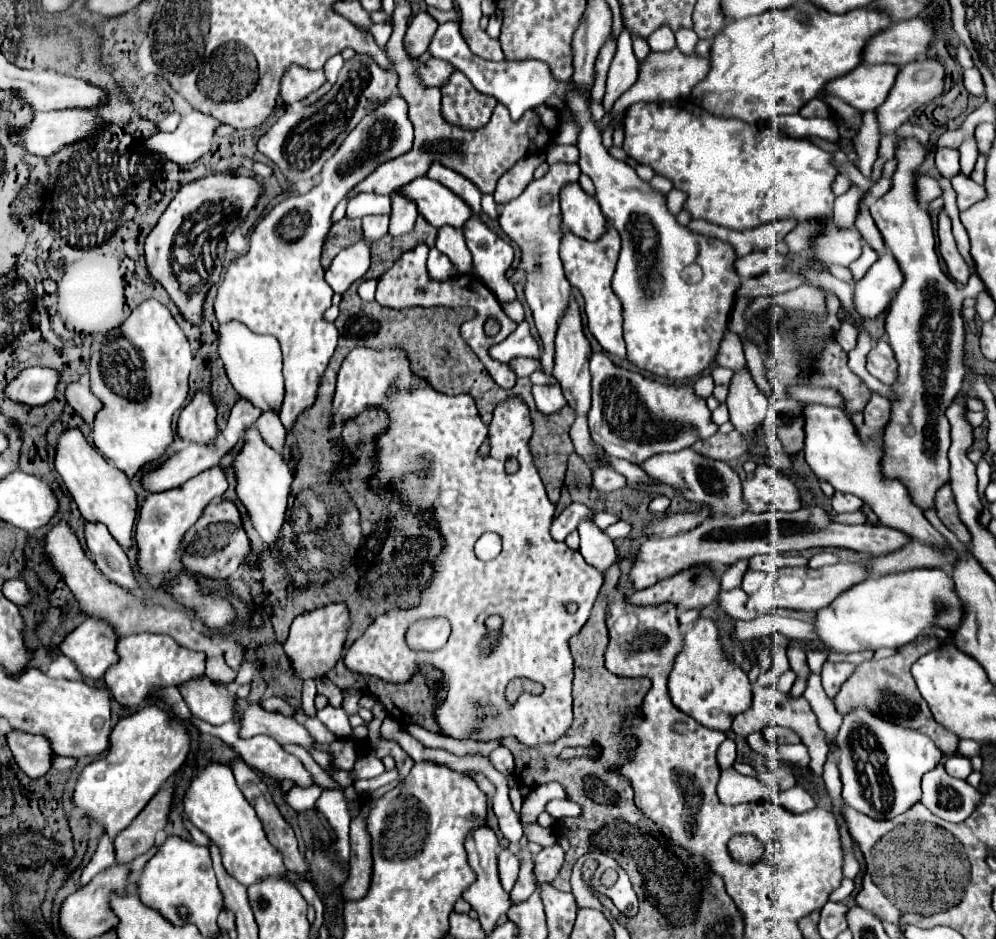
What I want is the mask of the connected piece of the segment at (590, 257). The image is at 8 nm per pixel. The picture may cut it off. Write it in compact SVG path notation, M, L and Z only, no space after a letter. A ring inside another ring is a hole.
M607 222L607 232L603 232L603 236L595 240L595 244L591 244L589 240L579 240L579 236L571 236L567 230L563 230L561 260L563 260L567 280L583 294L587 326L605 352L617 358L625 358L623 304L619 304L619 298L611 288L611 274L615 272L619 250L621 250L619 232L615 232L615 228L611 228L609 222Z

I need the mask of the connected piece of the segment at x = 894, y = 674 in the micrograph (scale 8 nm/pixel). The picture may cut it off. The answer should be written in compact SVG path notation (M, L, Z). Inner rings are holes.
M927 636L923 642L913 640L911 644L905 644L903 648L897 648L897 652L893 656L889 656L889 658L861 662L857 666L857 670L853 672L853 676L841 686L839 694L835 696L837 712L847 714L849 710L853 710L853 706L859 706L859 704L869 706L875 714L883 716L889 722L895 722L895 724L901 724L901 726L925 732L927 736L933 738L935 744L939 744L941 752L955 754L959 738L953 732L947 732L947 728L943 728L941 724L935 724L935 720L931 720L931 710L927 708L927 702L923 700L919 690L915 688L915 680L911 676L911 664L917 658L921 658L923 654L935 650L937 646L939 646L937 638L935 636ZM899 704L901 704L901 708L899 708Z

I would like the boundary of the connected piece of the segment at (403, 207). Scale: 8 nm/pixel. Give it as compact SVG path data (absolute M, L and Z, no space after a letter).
M403 198L403 204L393 206L391 224L389 224L389 236L401 236L401 234L411 232L415 228L417 216L419 214L415 212L415 204L411 200Z

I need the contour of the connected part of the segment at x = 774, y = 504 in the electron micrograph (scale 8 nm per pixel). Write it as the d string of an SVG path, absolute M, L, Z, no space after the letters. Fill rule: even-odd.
M759 464L751 480L743 480L743 500L749 512L799 510L797 488L787 474L775 472L769 464Z

